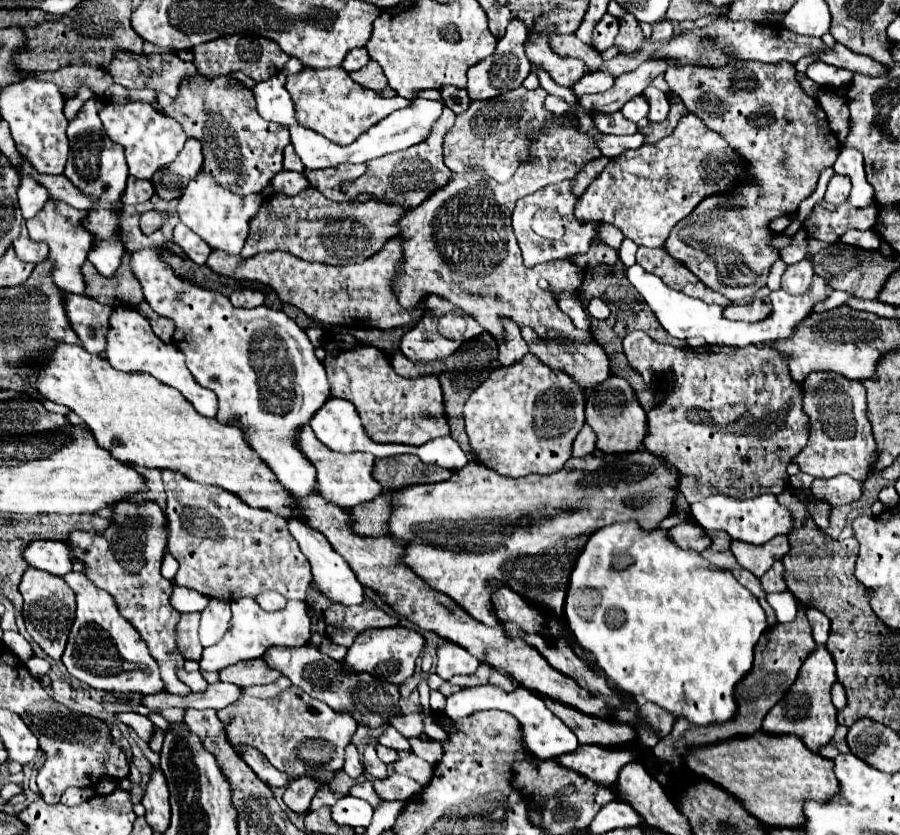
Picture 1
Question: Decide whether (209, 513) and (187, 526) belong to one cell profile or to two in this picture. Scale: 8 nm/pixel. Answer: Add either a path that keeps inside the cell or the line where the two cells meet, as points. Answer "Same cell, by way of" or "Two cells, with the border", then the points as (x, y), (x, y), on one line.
Same cell, by way of (199, 513)

